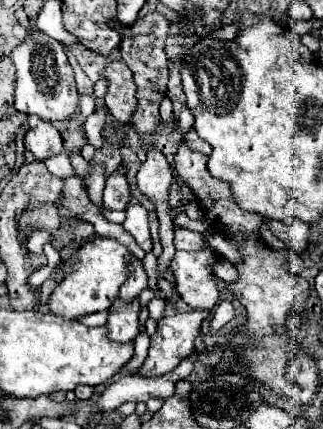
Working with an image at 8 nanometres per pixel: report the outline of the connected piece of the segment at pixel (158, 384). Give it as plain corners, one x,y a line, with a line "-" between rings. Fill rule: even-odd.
182,359
182,363
168,375
156,377
156,379
144,379
144,377
122,377
120,381
112,383
106,387
106,391
102,393
100,401
92,407
94,411
114,411
116,407
120,407
126,401
148,401
152,397
162,397
168,399
170,395
174,395
174,387
178,381
186,379
194,369
192,359

